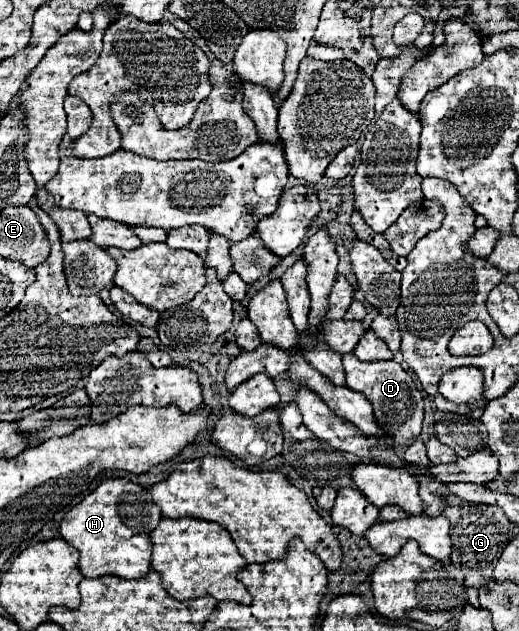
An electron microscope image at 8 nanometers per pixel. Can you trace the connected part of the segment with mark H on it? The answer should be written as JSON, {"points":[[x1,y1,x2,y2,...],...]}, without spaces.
{"points":[[106,477,64,515,60,535,80,551,80,571,84,577,116,575,134,579,150,569,152,543,148,535,158,527,160,519,162,513,154,505,148,489,126,477]]}

